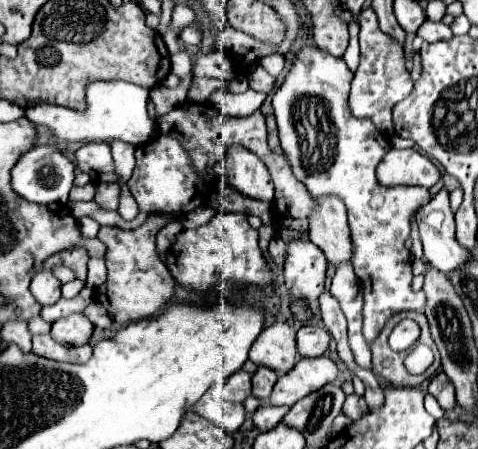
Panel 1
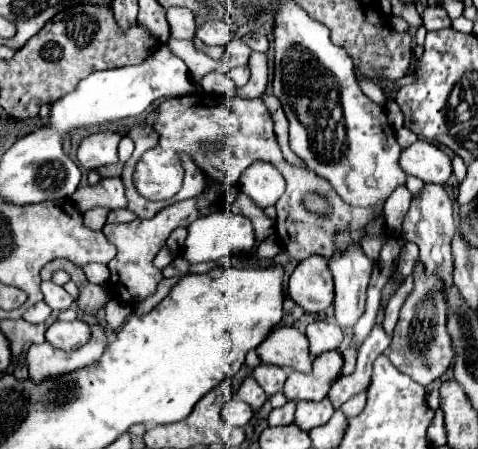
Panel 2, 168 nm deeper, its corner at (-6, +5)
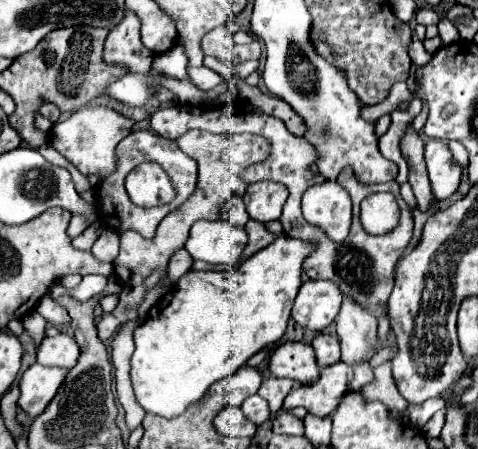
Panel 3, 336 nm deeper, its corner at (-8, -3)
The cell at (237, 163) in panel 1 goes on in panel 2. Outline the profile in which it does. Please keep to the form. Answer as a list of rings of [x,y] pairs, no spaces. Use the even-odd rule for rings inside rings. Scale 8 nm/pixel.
[[[254,162],[250,168],[246,168],[238,182],[240,190],[258,204],[258,208],[274,206],[276,200],[284,194],[286,182],[280,176],[280,172],[266,164],[266,162]]]

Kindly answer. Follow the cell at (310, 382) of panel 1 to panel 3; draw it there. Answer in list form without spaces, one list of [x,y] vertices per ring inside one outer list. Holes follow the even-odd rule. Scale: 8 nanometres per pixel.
[[[346,362],[330,364],[322,368],[320,380],[314,384],[298,384],[284,400],[284,408],[304,406],[314,416],[328,416],[336,410],[342,396],[350,390],[352,368]]]

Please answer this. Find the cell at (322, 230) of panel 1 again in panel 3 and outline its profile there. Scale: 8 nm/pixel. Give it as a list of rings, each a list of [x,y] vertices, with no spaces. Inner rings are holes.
[[[344,302],[336,318],[336,334],[342,346],[342,360],[346,364],[360,362],[372,354],[376,340],[378,318],[370,308],[358,302]]]

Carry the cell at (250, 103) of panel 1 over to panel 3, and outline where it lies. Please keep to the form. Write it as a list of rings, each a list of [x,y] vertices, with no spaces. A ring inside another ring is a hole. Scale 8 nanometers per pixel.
[[[200,66],[200,68],[196,68],[196,70],[190,68],[188,74],[190,74],[192,84],[196,84],[200,90],[212,90],[212,88],[216,88],[218,84],[222,84],[222,76],[220,76],[218,72],[214,72],[214,70],[206,68],[206,66]]]

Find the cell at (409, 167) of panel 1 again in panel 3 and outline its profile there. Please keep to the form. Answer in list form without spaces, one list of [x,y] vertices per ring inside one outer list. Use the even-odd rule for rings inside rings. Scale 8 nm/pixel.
[[[428,140],[424,146],[424,160],[430,174],[432,192],[438,200],[452,196],[460,184],[462,168],[454,162],[446,142]]]

